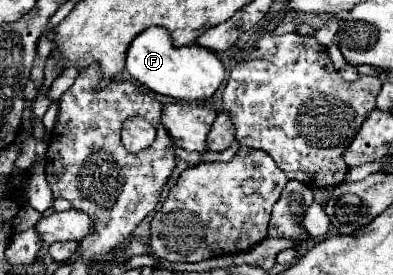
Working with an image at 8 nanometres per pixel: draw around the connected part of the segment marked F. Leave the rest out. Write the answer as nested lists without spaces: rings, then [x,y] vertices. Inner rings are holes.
[[[149,27],[141,35],[137,35],[137,39],[133,39],[127,51],[125,69],[141,85],[177,101],[205,101],[213,97],[213,93],[225,79],[225,67],[215,53],[195,43],[187,47],[173,47],[169,31],[165,27]]]

